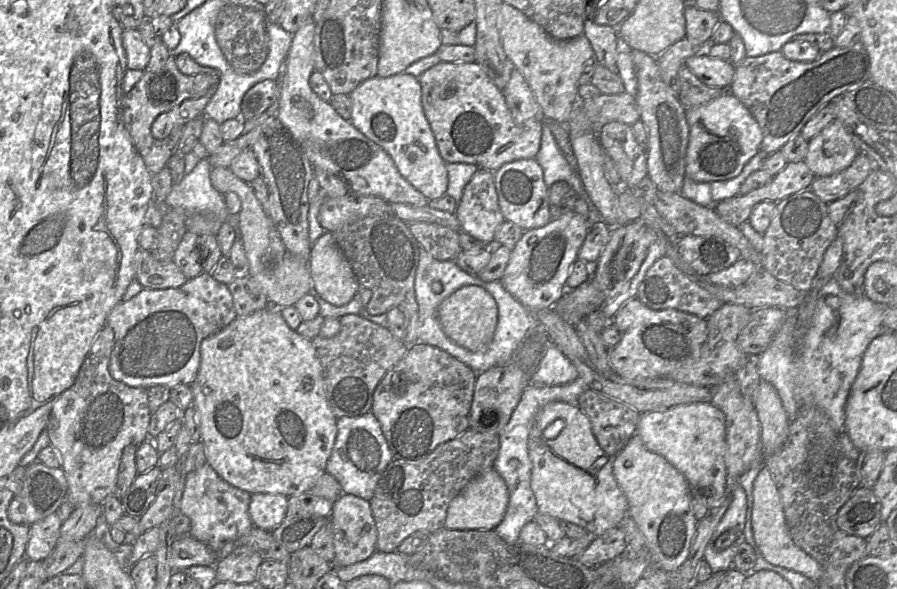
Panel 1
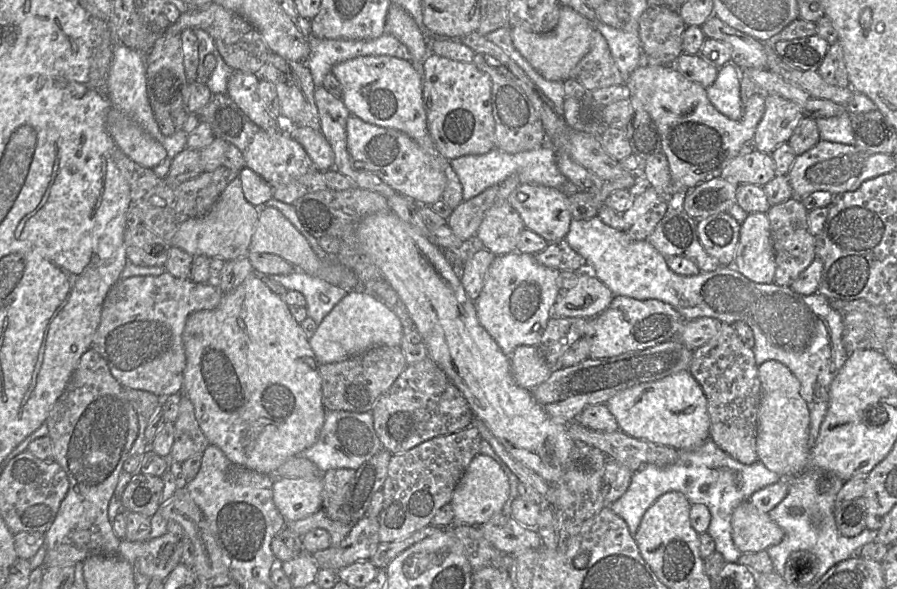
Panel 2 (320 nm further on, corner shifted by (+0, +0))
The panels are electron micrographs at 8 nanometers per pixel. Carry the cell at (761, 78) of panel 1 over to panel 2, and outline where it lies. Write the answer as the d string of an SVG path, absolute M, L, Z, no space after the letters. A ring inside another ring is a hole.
M765 95L765 112L754 133L752 147L771 154L776 147L788 142L804 116L794 102L778 95Z

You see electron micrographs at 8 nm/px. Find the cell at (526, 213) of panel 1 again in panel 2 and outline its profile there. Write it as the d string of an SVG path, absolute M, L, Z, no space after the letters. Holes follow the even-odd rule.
M521 183L509 194L506 201L518 212L525 228L535 232L548 243L565 238L572 217L569 210L568 195L562 189Z

